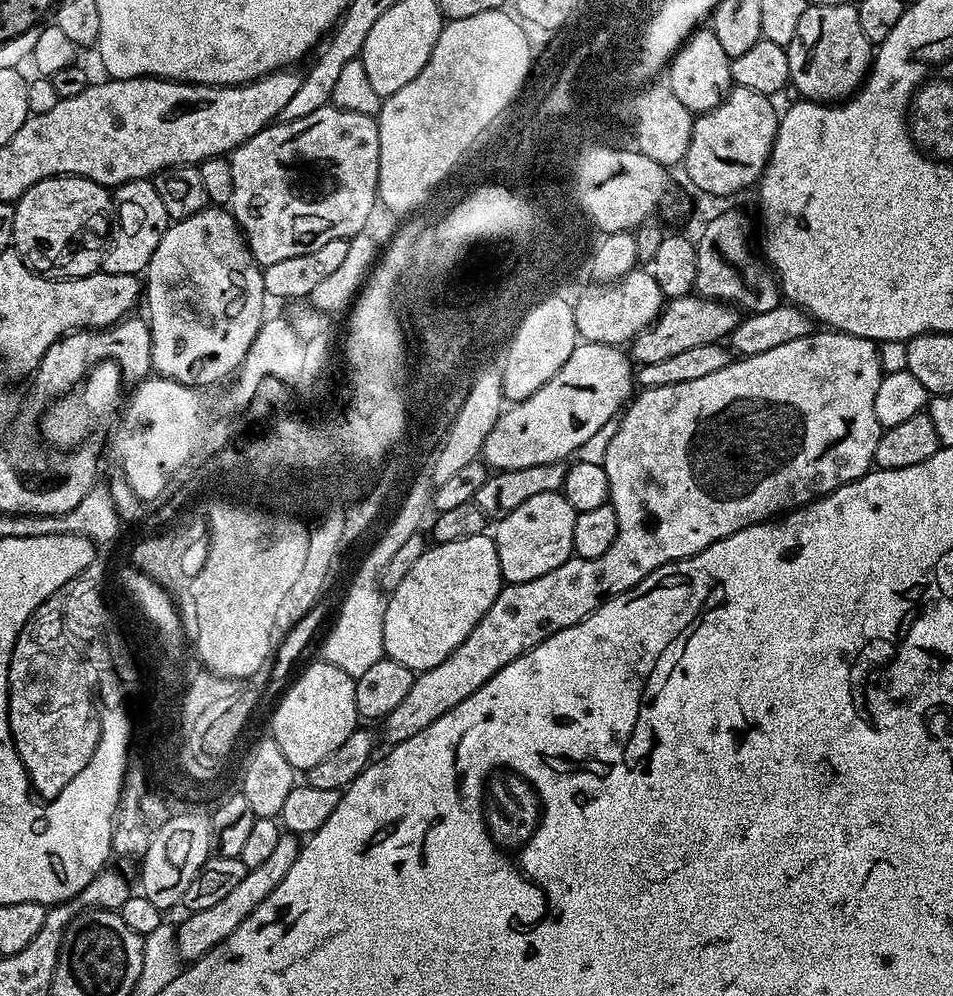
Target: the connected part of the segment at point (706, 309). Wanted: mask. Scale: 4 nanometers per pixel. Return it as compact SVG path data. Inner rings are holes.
M699 294L686 296L673 296L660 309L653 324L648 325L630 341L630 356L637 365L649 364L650 362L663 362L664 359L680 353L681 350L690 350L693 346L706 346L707 344L718 344L727 341L728 335L738 326L742 318L741 309L734 304L725 304L723 300L710 300Z

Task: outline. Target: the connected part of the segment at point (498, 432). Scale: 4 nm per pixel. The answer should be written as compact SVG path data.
M577 343L574 354L566 358L562 370L546 382L530 398L513 403L509 410L501 411L494 430L484 443L482 460L489 469L505 472L506 470L522 470L522 466L542 466L543 464L559 464L567 461L591 438L601 426L606 426L629 403L634 392L634 364L627 351L615 344Z

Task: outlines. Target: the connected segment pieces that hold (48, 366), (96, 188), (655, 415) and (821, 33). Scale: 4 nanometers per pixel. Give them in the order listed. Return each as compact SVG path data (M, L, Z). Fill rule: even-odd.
M129 315L109 328L93 328L70 332L46 350L36 367L32 384L32 400L36 404L48 406L57 398L69 395L72 387L79 385L84 377L104 361L111 361L120 367L121 377L125 381L139 382L153 371L152 367L152 332L148 329L147 319Z
M51 176L26 190L14 204L12 244L34 272L53 278L101 271L114 228L114 196L103 184L81 176Z
M816 330L810 336L794 338L794 342L774 346L774 350L733 359L715 374L709 374L690 382L674 382L674 386L654 386L637 391L619 417L618 434L614 434L614 439L610 441L603 462L608 479L610 503L612 509L618 514L618 538L614 538L614 546L610 546L610 550L606 550L606 554L602 554L602 558L590 558L589 560L573 558L562 566L550 570L550 574L542 574L542 578L534 578L530 582L518 582L517 584L505 583L500 589L498 598L494 598L490 610L486 610L486 614L482 614L482 618L476 623L474 630L470 630L470 634L466 634L464 641L442 662L438 662L438 666L419 673L413 679L410 694L406 694L406 698L402 698L402 703L389 716L384 717L382 727L384 727L384 736L388 739L387 743L389 745L401 744L406 742L406 738L414 738L414 734L418 734L418 730L426 730L426 726L430 726L430 722L442 718L442 714L454 710L454 706L458 706L458 702L470 698L470 694L474 694L486 682L490 682L490 678L494 678L494 674L498 674L498 670L502 670L510 662L514 662L522 654L526 654L534 646L538 646L547 636L553 636L558 634L558 630L566 630L570 626L582 622L603 600L608 600L612 596L630 590L654 570L667 564L673 564L675 560L690 558L694 554L706 550L706 546L710 546L746 526L762 524L781 514L803 508L804 505L811 504L821 496L828 495L841 484L849 484L862 478L873 467L882 431L878 418L874 418L874 394L878 394L878 382L881 375L877 341L858 338L854 334L835 330Z
M809 3L798 21L798 30L786 46L790 62L790 84L803 99L813 102L843 102L863 85L870 75L874 46L862 34L856 4L818 6Z

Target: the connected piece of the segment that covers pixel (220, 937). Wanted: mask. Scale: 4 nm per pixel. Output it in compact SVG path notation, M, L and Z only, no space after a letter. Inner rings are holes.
M281 831L278 843L274 851L266 858L266 862L250 868L246 878L242 878L242 882L238 882L238 886L234 886L234 890L230 890L226 898L221 898L216 905L209 906L207 910L188 912L185 920L176 928L176 953L180 956L181 961L191 962L202 958L202 954L206 954L214 946L230 938L230 934L234 934L234 930L238 930L238 926L242 926L242 922L246 922L246 918L254 914L257 906L266 902L270 894L274 894L278 882L286 878L286 870L294 866L294 858L298 858L301 847L301 837L294 832Z

